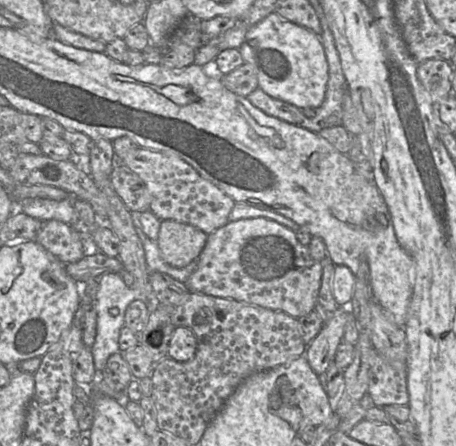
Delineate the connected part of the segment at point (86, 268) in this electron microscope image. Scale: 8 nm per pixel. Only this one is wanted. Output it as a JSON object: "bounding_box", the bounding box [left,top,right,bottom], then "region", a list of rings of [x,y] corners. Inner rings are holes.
{"bounding_box":[66,252,124,282],"region":[[[102,252],[88,255],[75,263],[67,263],[66,271],[76,282],[99,280],[102,275],[119,273],[124,268],[119,257],[108,257]]]}

